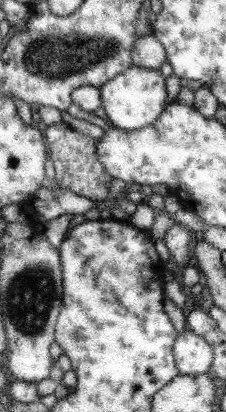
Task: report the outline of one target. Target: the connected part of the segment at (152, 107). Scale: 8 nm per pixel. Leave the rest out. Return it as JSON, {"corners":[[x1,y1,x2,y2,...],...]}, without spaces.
{"corners":[[134,65,116,74,99,87,100,107,104,109,107,123,124,131,140,129,150,125,164,109,166,92,164,78,156,69,142,69]]}

